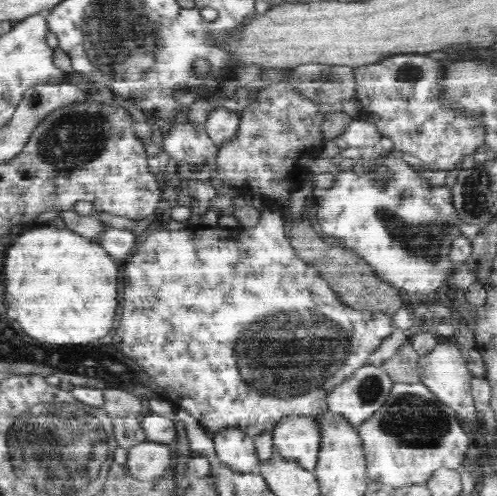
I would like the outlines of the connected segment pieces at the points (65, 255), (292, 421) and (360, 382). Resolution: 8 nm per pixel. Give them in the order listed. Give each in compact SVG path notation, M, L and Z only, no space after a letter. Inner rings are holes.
M40 224L40 225L30 225L26 226L26 232L22 232L14 242L12 242L12 246L8 248L8 252L4 252L3 247L3 253L6 254L5 256L5 262L3 265L3 271L2 271L2 283L4 286L4 301L6 302L5 307L13 308L18 313L17 322L22 326L22 330L28 334L28 336L32 336L32 338L36 338L36 340L40 340L42 342L48 342L48 344L86 344L86 342L92 342L92 340L98 341L98 338L102 338L102 336L106 336L110 330L112 330L112 326L114 326L114 318L116 317L116 312L118 312L118 266L117 266L117 259L115 259L113 256L110 256L104 248L102 248L98 242L88 239L87 237L83 237L80 235L80 233L76 233L76 231L72 231L72 229L69 228L57 228L54 225L51 224Z
M313 417L284 418L272 430L276 452L286 460L298 461L309 471L314 471L320 452L320 426Z
M365 364L328 394L328 411L358 426L384 406L393 383L382 366Z

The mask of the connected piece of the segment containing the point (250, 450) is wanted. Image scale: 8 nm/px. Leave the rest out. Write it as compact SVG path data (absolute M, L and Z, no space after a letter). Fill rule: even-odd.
M237 428L223 429L214 433L212 438L220 461L233 471L256 471L260 464L256 456L254 439Z

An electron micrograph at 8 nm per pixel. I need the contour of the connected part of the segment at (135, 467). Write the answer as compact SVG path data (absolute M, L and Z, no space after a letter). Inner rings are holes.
M145 440L128 449L126 466L136 479L158 479L166 474L172 458L167 444Z

